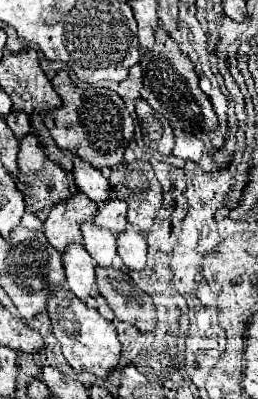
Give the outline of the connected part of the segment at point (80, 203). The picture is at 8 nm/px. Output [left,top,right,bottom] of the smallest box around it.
[45,192,97,252]

